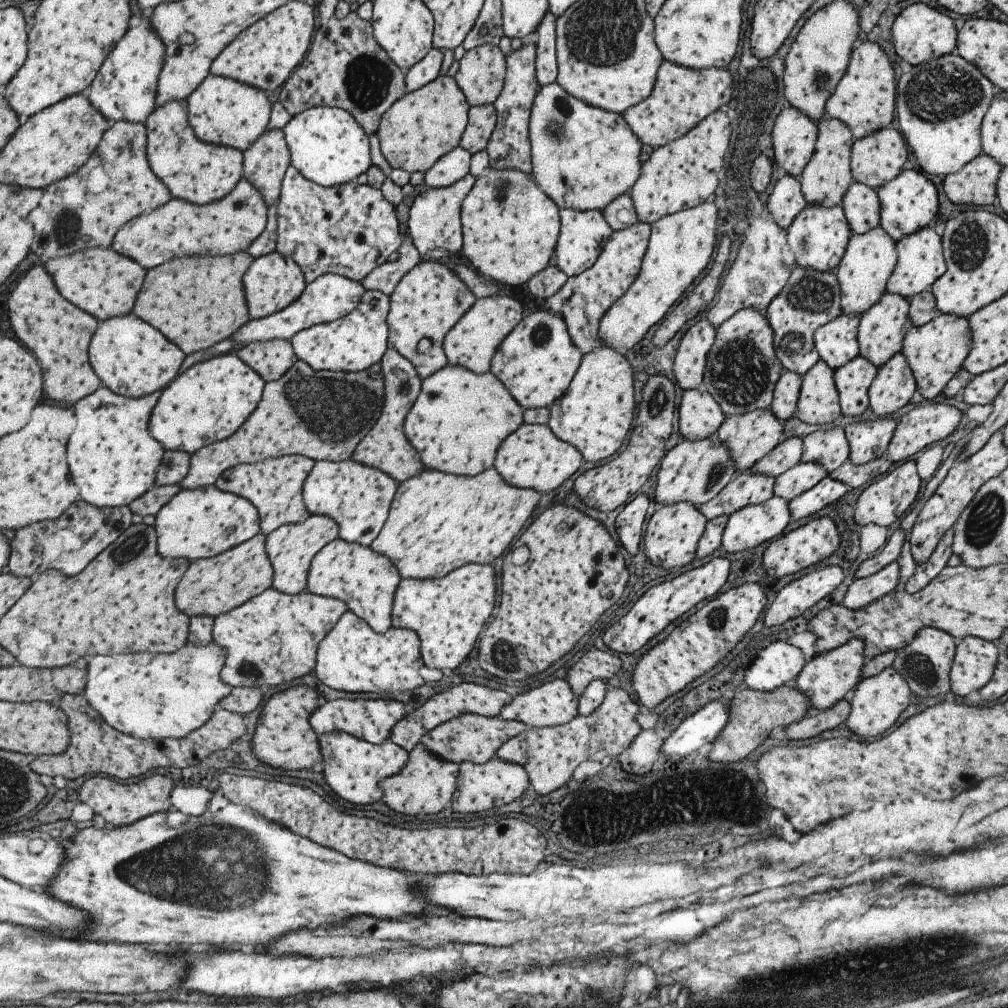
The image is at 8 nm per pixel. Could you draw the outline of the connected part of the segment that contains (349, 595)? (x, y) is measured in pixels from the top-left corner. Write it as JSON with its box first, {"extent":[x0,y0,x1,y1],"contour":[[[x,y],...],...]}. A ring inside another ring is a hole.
{"extent":[306,538,401,634],"contour":[[[338,538],[321,548],[313,558],[306,590],[315,595],[342,600],[349,610],[365,620],[372,630],[384,634],[392,627],[393,600],[401,579],[397,568],[387,556],[378,554],[371,546]]]}

